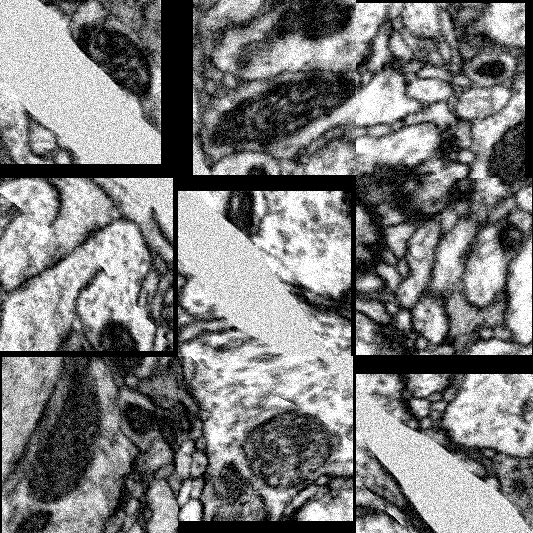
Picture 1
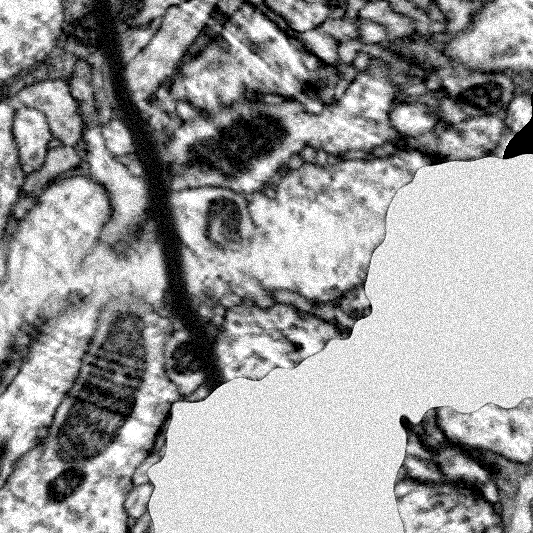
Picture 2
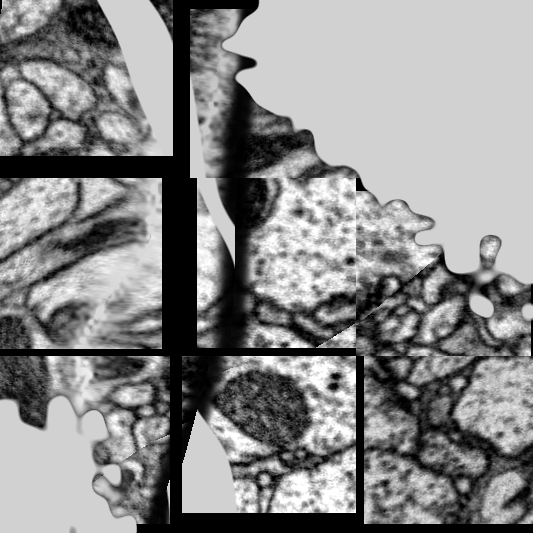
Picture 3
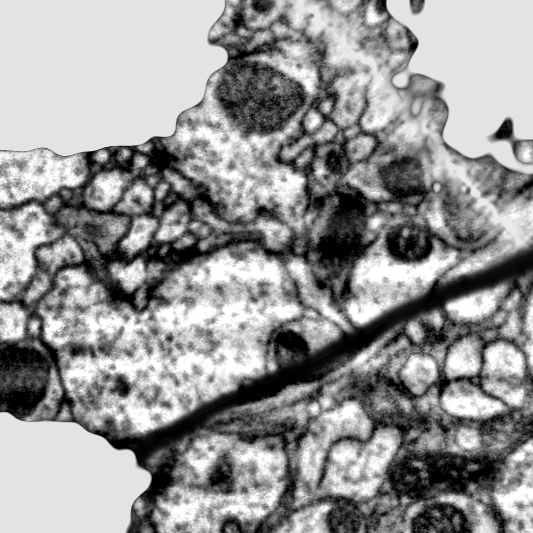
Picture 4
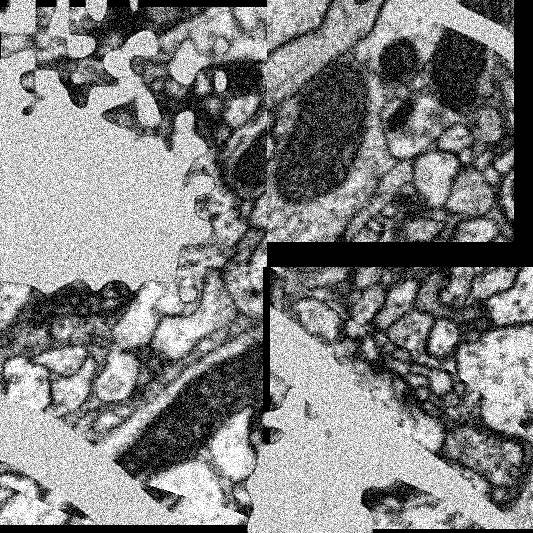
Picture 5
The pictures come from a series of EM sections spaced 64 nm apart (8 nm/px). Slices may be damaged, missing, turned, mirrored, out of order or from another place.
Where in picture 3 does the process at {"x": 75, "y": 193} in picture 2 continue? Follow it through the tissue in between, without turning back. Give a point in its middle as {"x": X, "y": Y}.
{"x": 10, "y": 223}

